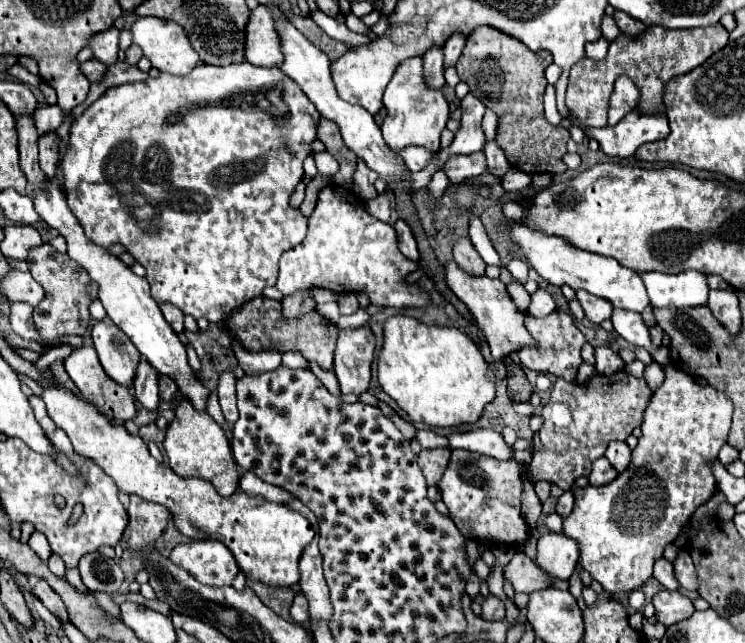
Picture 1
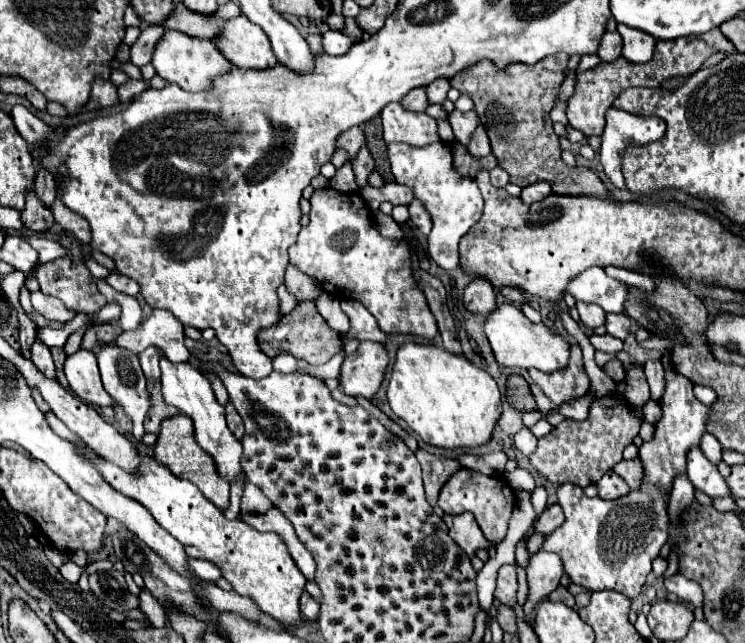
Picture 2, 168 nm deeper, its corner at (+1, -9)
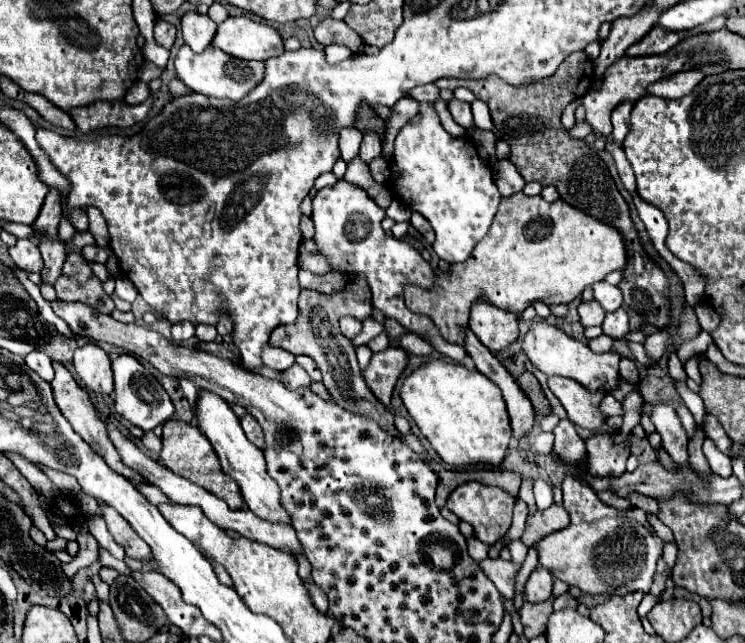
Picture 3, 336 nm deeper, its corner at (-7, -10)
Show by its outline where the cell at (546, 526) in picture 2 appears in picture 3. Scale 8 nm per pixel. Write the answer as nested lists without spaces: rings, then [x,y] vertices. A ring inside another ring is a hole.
[[[553,504],[543,512],[535,512],[535,516],[531,516],[527,520],[527,528],[525,528],[525,534],[521,536],[521,542],[527,546],[533,546],[541,538],[545,538],[557,530],[563,530],[567,524],[569,524],[567,510],[563,506]]]

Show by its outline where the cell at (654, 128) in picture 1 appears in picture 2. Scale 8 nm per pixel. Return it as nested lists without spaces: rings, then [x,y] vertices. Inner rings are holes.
[[[611,107],[607,111],[607,125],[601,135],[601,163],[609,181],[623,189],[625,179],[621,173],[623,149],[631,143],[653,143],[665,133],[665,121],[657,117],[637,117]]]

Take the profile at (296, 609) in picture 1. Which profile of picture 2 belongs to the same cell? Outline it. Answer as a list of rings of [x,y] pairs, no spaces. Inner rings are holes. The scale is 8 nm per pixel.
[[[303,591],[301,595],[301,613],[305,619],[311,619],[311,621],[315,621],[319,615],[319,601],[315,601],[307,591]]]

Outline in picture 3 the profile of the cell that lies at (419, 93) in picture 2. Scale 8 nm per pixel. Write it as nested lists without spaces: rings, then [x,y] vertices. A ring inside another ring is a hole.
[[[405,96],[403,100],[399,100],[399,104],[395,104],[393,108],[393,116],[387,122],[387,132],[385,132],[385,144],[383,144],[383,156],[391,158],[393,156],[393,140],[399,132],[399,128],[403,128],[407,124],[409,118],[413,118],[419,112],[419,102],[411,96]]]

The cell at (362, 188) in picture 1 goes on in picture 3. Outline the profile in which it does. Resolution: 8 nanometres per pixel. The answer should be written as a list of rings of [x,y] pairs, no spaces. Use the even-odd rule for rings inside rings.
[[[365,132],[363,142],[361,142],[361,150],[359,150],[359,158],[363,162],[371,162],[373,158],[381,156],[381,150],[383,150],[383,146],[381,146],[379,136],[375,132]]]

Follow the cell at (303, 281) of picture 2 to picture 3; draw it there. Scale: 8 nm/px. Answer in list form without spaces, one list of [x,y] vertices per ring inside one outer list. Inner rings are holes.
[[[303,240],[301,242],[301,250],[299,250],[299,268],[309,270],[317,276],[327,274],[331,268],[329,264],[323,260],[323,256],[319,256],[319,252],[315,252],[315,244],[313,240]]]

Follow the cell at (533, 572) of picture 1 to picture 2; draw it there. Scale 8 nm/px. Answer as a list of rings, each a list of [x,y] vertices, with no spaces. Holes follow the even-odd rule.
[[[503,565],[497,571],[497,587],[495,587],[495,597],[509,607],[515,607],[517,599],[517,573],[515,573],[515,565]]]

